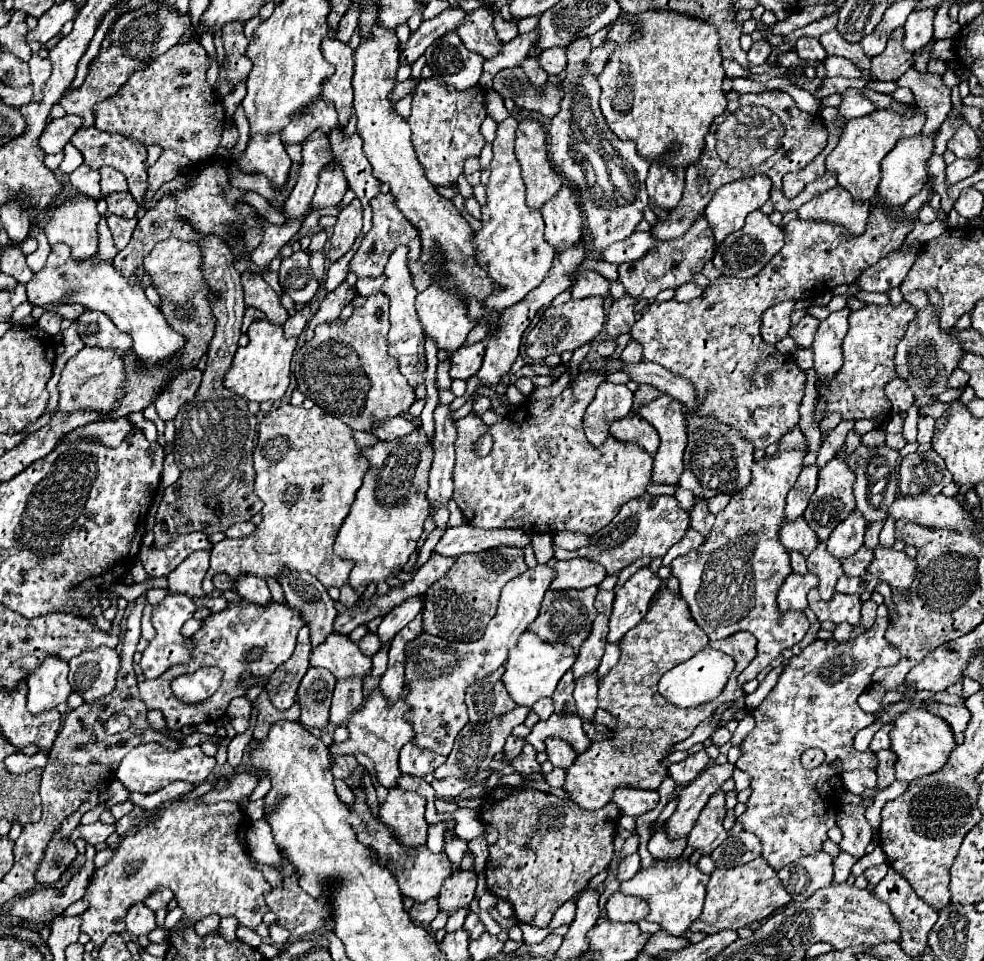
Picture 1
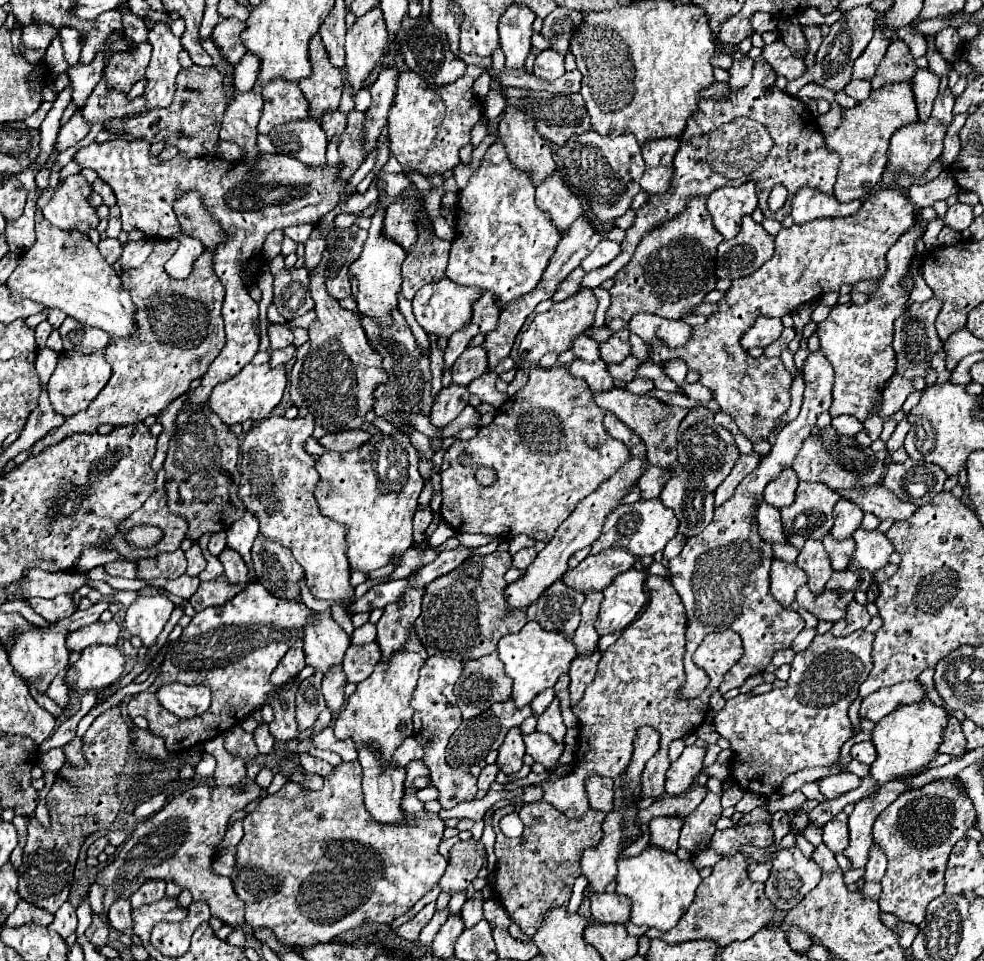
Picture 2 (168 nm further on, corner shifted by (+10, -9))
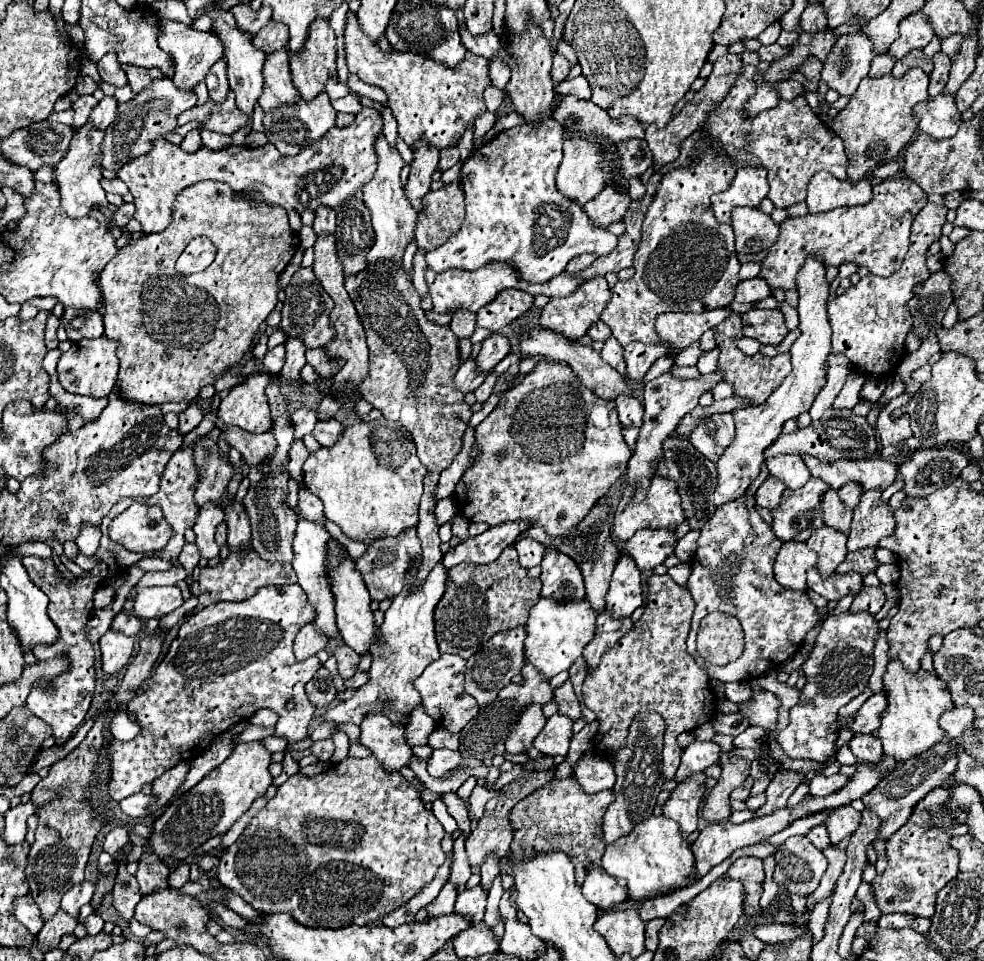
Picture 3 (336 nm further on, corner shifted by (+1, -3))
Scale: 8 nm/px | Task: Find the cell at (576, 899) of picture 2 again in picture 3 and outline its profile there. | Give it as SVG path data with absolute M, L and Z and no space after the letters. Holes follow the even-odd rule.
M648 816L634 826L634 832L618 838L616 844L612 844L612 846L606 846L601 865L610 876L626 878L628 894L636 902L656 898L656 896L666 896L678 888L686 888L686 886L694 884L694 854L690 850L690 842L688 842L688 838L682 838L678 822L674 822L666 816Z

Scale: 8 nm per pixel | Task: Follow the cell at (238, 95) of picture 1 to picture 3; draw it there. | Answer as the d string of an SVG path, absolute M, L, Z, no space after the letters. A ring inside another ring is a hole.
M270 20L254 36L254 46L260 48L266 54L272 54L276 50L282 50L286 46L286 28L282 28L282 24L274 24L274 20Z

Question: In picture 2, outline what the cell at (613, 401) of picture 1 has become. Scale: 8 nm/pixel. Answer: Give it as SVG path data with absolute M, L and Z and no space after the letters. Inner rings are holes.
M575 360L573 364L569 364L569 374L573 374L573 378L583 378L589 384L593 394L597 394L597 390L613 388L613 378L607 374L603 360L597 360L597 362Z

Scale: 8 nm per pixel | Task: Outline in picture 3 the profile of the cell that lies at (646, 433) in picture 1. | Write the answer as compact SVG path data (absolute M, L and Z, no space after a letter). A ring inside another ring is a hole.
M618 396L616 410L622 426L642 426L642 404L634 396Z

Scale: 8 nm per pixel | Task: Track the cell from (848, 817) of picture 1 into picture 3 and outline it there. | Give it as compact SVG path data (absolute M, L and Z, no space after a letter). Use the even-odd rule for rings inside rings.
M852 806L836 808L824 820L824 826L830 832L830 842L832 844L838 844L842 838L850 836L858 828L858 824L860 824L860 812L856 812Z

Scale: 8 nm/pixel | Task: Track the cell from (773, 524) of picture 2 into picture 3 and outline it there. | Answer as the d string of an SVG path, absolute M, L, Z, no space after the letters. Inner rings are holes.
M768 474L768 478L760 484L760 488L756 490L756 504L760 508L768 508L768 510L776 510L780 496L784 492L784 484L780 480L774 480L774 476Z

